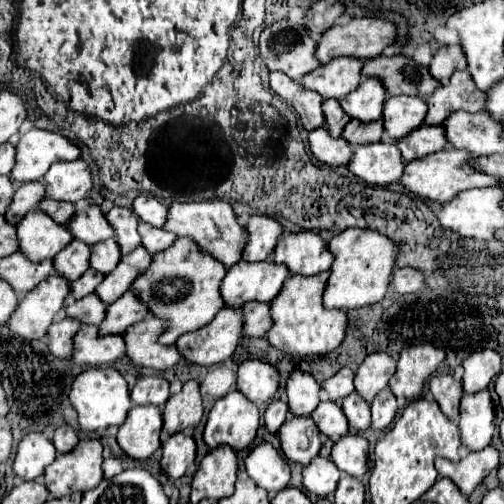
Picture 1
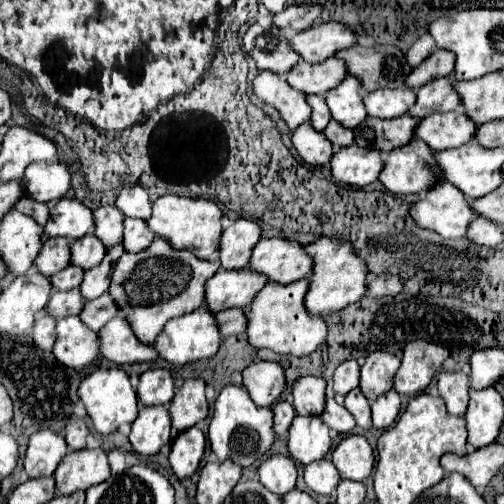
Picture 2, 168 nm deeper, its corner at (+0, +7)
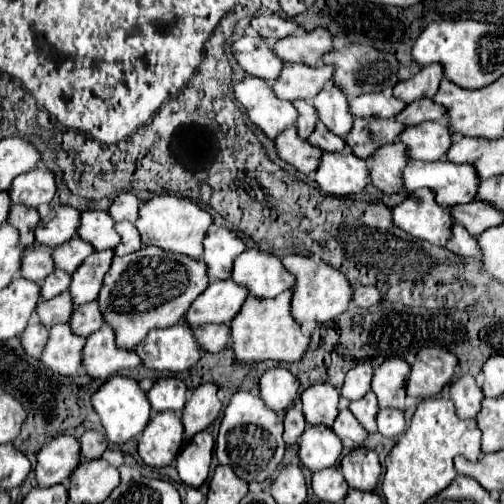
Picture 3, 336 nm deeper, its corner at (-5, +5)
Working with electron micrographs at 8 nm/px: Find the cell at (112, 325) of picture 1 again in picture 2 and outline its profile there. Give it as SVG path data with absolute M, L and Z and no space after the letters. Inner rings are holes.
M103 294L95 300L89 300L79 318L83 320L85 326L99 332L117 314L119 314L119 308L113 304L113 298L109 294Z

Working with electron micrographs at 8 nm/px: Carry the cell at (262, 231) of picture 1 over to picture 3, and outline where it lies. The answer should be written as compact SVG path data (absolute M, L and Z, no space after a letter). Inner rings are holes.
M218 228L216 232L204 238L204 256L202 260L208 266L210 280L228 280L232 274L232 262L238 254L244 252L244 242L234 236L234 232L226 228Z

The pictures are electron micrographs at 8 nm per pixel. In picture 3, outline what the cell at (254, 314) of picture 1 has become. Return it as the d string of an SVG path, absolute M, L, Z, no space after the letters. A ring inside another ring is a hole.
M206 324L194 330L194 338L204 352L218 352L230 342L230 328L224 324Z

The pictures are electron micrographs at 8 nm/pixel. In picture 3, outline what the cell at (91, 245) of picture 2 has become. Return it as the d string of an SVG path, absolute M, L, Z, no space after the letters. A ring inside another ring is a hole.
M74 236L70 238L70 242L64 242L62 246L54 248L54 268L66 270L68 274L72 274L92 252L94 248L88 242Z

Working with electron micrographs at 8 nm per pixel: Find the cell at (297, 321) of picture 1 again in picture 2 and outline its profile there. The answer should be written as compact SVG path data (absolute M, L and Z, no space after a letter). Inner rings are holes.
M297 280L293 284L273 284L267 286L255 296L247 318L249 318L249 344L255 348L269 348L279 354L307 356L327 342L329 326L321 316L311 316L305 308L305 292L309 290L309 280Z

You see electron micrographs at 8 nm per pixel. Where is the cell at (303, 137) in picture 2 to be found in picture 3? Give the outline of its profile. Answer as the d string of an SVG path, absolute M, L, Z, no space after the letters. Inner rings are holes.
M294 126L278 134L278 138L274 138L274 146L276 146L276 154L302 174L312 174L320 164L322 150L308 144L306 140L300 140L296 136Z

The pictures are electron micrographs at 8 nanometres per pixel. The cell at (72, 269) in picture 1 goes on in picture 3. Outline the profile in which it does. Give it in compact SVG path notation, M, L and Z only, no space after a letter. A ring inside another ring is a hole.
M30 244L24 248L22 254L22 278L42 284L44 278L54 270L52 262L52 248L44 244Z

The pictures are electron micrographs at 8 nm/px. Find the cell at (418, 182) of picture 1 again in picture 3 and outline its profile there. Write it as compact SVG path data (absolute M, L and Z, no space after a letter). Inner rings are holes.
M402 142L380 146L370 158L370 184L382 192L404 192L402 168L406 164L406 146Z

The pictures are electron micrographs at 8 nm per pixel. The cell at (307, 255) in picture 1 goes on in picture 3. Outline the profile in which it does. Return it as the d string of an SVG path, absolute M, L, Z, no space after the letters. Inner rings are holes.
M246 250L234 260L232 282L246 286L250 296L276 298L294 286L294 276L282 266L280 258L260 250Z

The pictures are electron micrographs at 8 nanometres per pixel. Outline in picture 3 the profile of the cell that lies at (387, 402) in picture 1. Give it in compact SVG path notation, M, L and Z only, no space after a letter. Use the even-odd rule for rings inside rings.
M386 408L386 410L380 410L378 412L378 432L384 436L384 438L396 438L398 434L404 432L404 414L400 410L392 410L392 408Z

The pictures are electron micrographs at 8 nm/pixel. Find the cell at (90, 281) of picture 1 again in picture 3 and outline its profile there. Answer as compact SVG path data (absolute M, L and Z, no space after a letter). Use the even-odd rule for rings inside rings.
M54 270L54 272L42 282L42 286L40 286L40 296L42 296L42 298L54 298L54 296L66 292L66 290L70 288L70 280L72 280L70 274L66 274L66 272L62 272L62 270Z

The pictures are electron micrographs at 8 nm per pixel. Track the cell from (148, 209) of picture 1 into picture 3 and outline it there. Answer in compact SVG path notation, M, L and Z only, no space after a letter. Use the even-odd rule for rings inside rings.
M122 192L110 204L108 214L112 216L114 222L128 220L128 222L134 224L138 220L138 206L140 206L140 200L132 192Z

